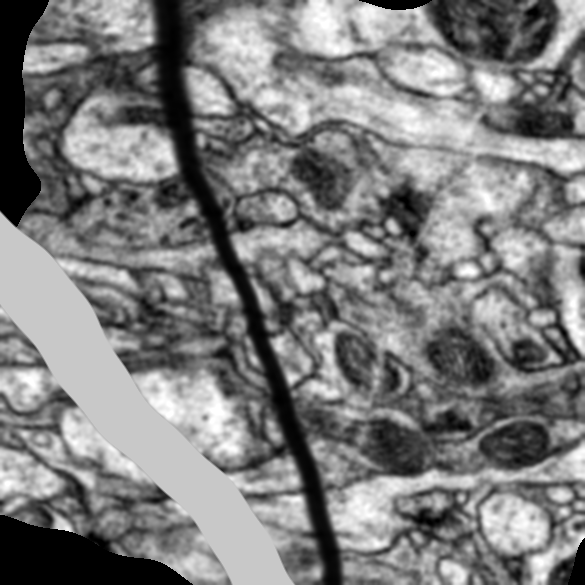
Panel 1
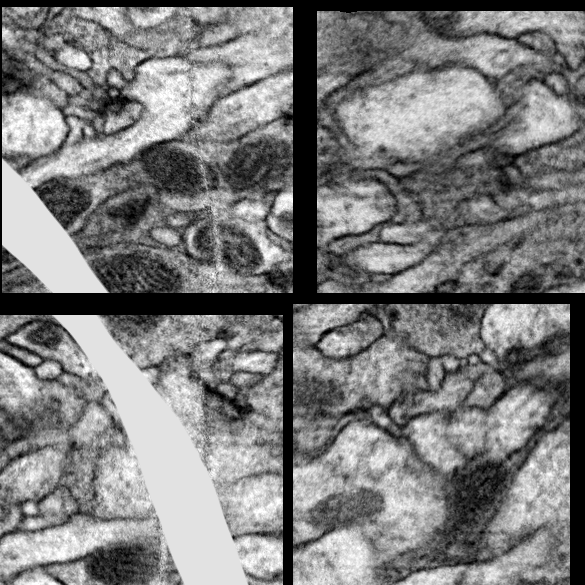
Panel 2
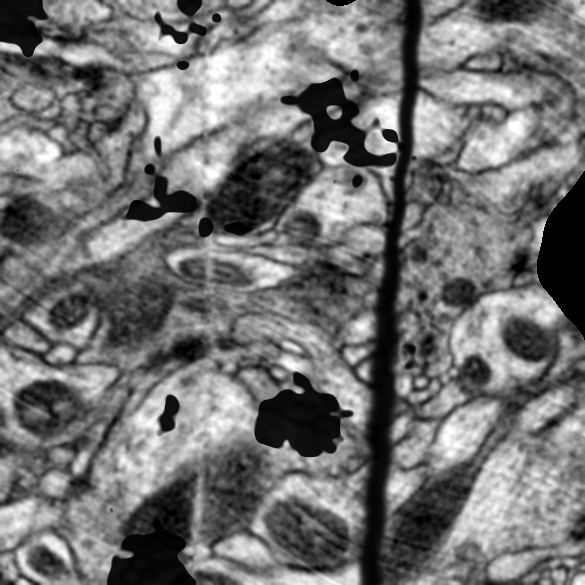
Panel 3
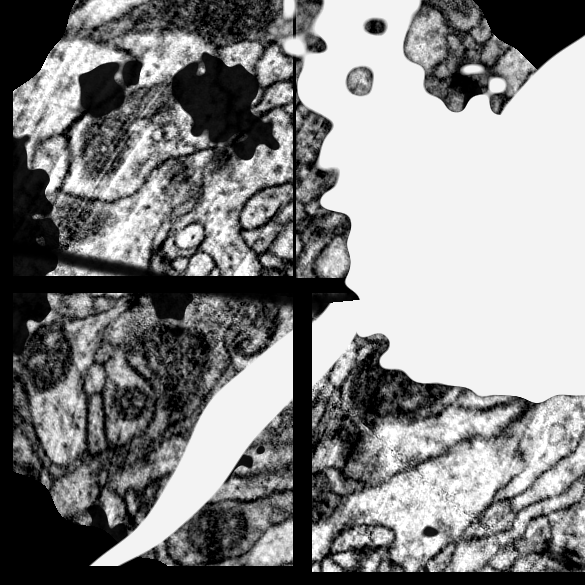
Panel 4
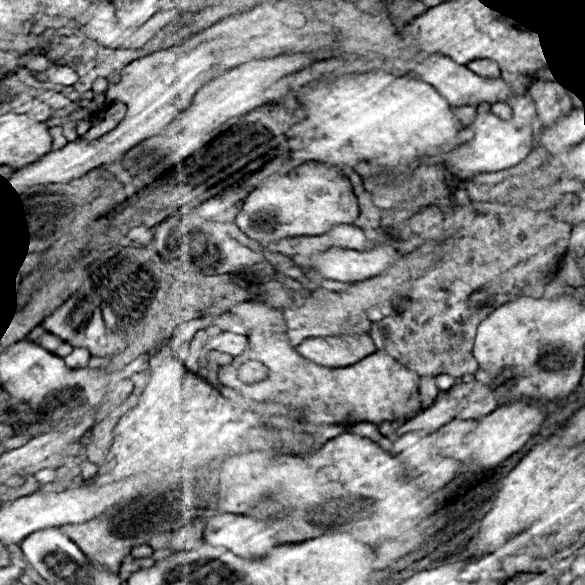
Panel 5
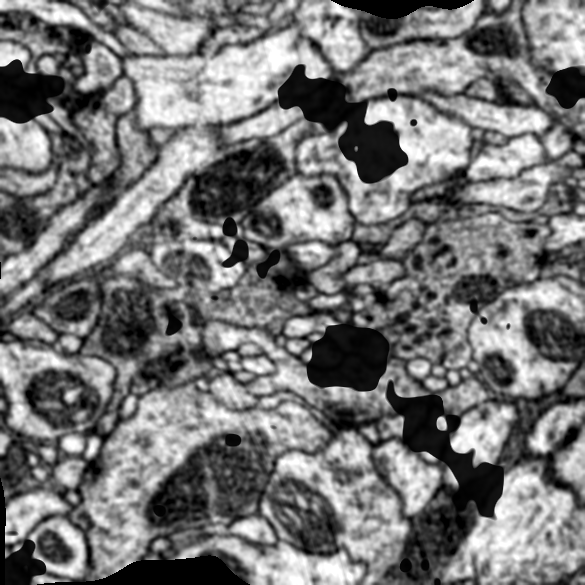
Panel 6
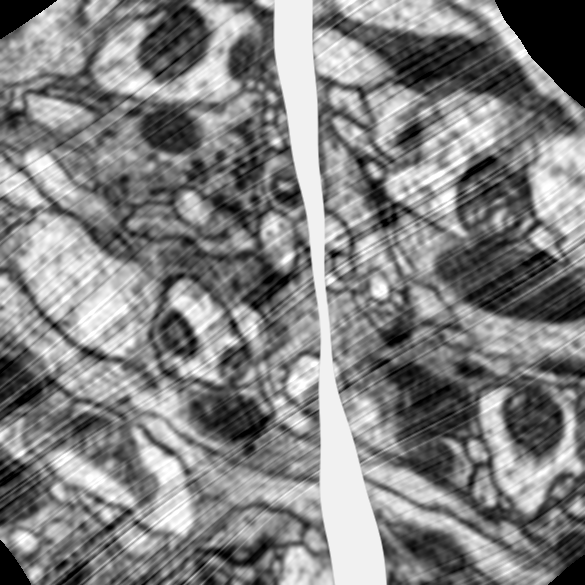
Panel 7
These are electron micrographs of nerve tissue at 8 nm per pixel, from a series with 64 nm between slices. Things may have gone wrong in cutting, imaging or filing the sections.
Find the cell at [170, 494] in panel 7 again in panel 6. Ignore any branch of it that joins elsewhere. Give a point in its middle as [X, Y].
[243, 81]

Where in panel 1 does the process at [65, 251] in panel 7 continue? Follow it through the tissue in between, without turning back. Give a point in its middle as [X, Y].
[168, 409]

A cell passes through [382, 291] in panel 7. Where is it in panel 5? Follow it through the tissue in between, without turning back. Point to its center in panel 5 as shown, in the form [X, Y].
[228, 343]

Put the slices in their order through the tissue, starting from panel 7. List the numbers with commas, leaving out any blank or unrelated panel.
7, 6, 3, 4, 5, 2, 1

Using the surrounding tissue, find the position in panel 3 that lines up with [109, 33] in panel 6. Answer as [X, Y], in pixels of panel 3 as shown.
[127, 61]

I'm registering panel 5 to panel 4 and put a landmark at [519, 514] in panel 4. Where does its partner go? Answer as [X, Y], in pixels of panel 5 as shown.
[203, 10]

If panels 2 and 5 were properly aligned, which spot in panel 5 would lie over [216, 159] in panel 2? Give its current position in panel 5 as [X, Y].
[194, 151]

